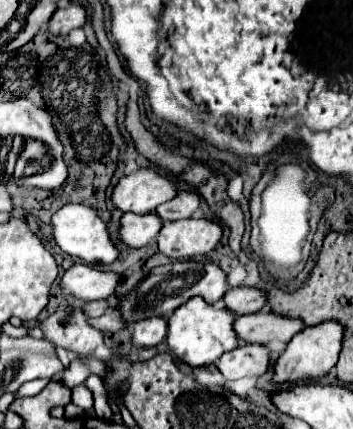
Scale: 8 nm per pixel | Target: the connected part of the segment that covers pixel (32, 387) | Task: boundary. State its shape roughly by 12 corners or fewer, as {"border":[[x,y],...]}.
{"border":[[34,379],[24,383],[16,397],[40,393],[50,379]]}

